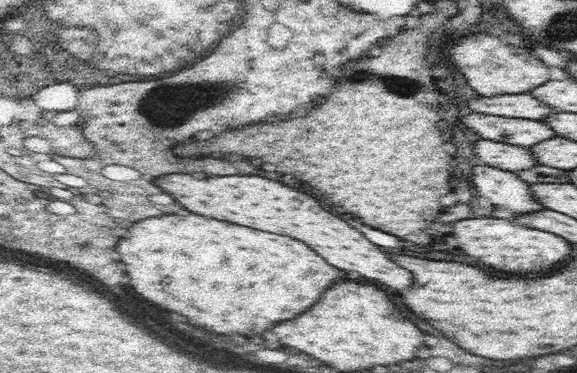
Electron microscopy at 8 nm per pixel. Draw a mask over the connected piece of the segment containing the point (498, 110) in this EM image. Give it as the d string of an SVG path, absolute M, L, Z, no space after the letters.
M530 93L514 94L514 96L480 96L468 102L472 112L492 114L492 116L506 116L506 118L526 118L526 120L540 120L554 112L552 108L534 100Z

